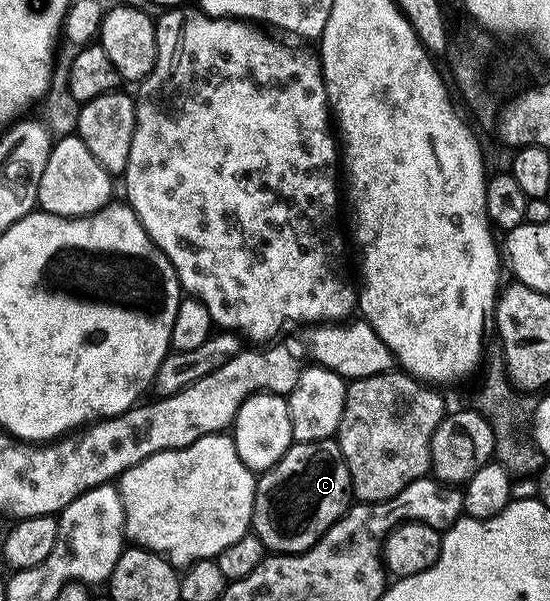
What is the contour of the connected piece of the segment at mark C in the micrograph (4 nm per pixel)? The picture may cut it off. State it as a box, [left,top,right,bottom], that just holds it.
[251,440,352,554]

